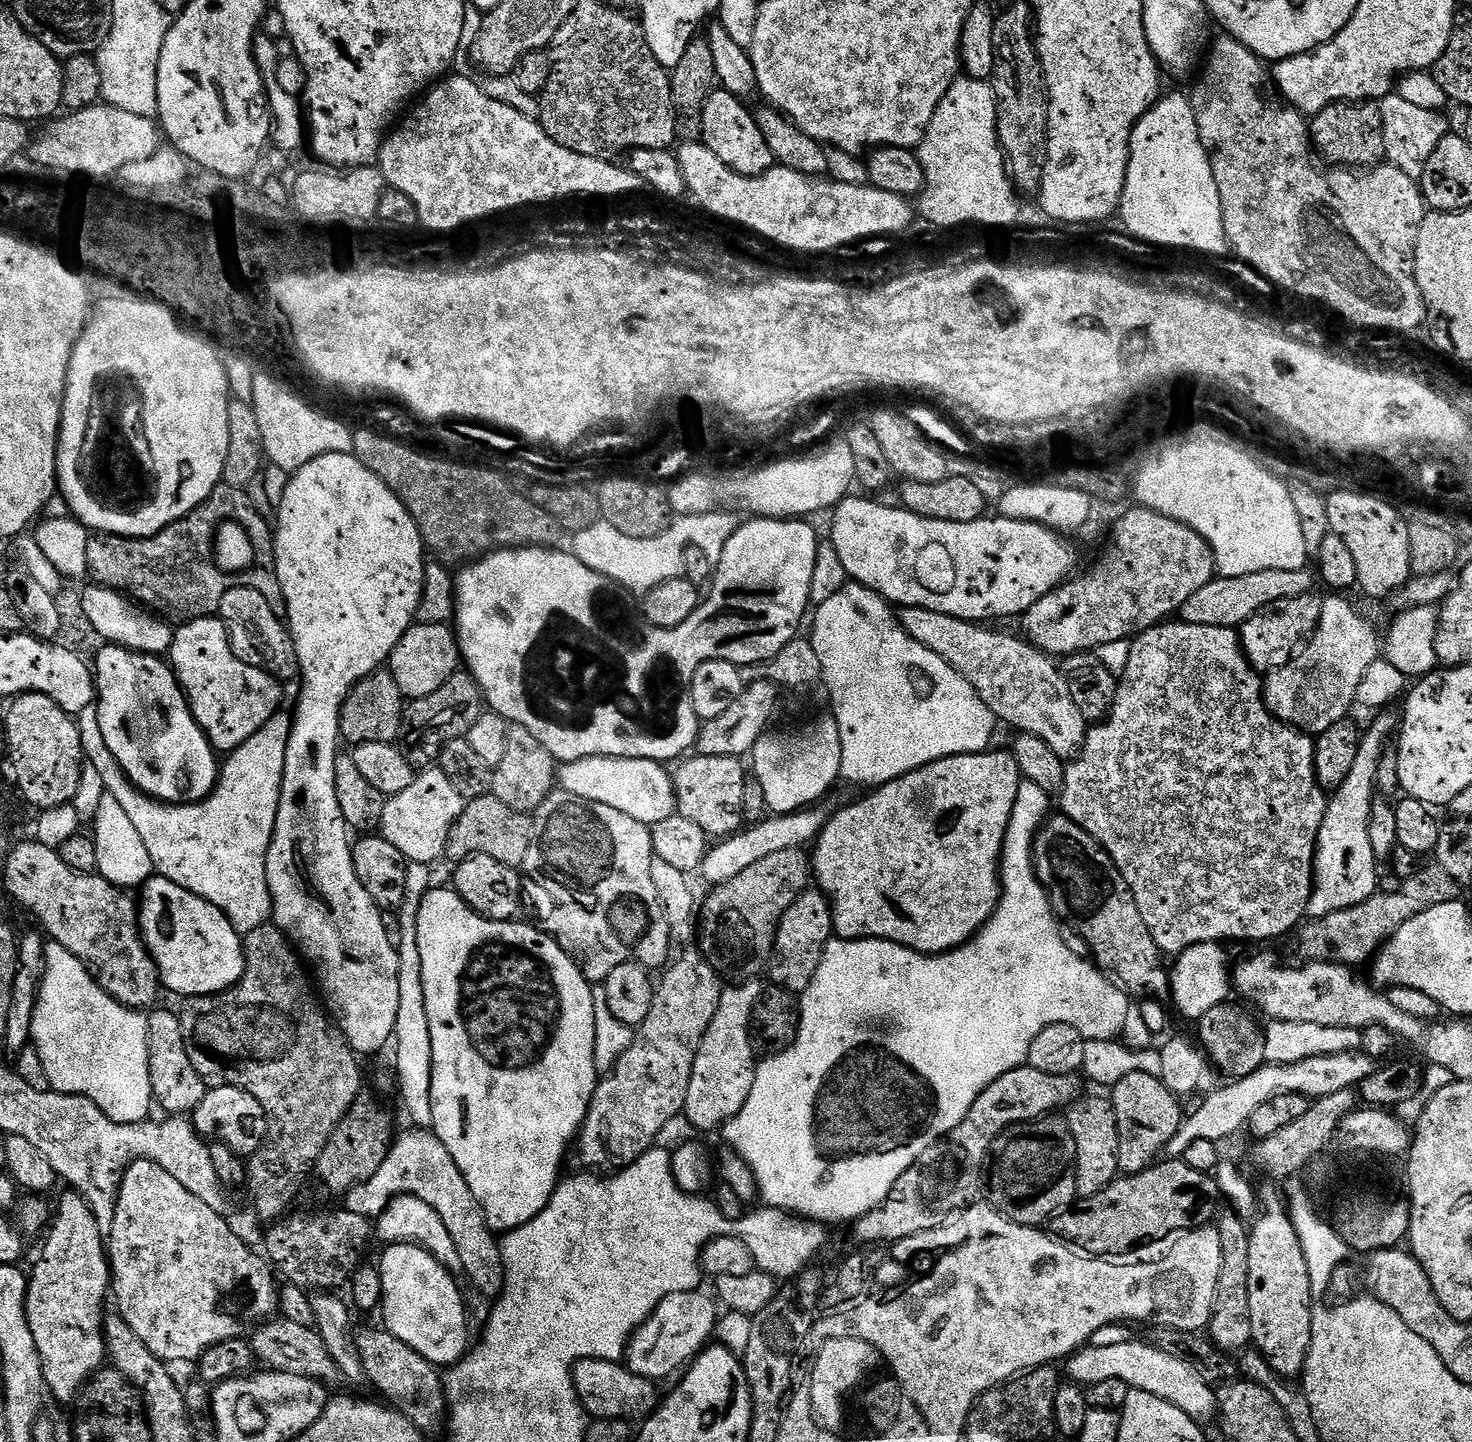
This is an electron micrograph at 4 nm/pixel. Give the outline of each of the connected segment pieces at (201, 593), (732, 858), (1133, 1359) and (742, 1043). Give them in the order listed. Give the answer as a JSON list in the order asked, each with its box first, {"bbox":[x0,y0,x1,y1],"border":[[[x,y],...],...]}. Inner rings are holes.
[{"bbox":[86,482,284,626],"border":[[[221,482],[192,513],[150,538],[89,535],[86,546],[88,576],[93,585],[123,592],[128,599],[135,600],[149,612],[176,626],[188,624],[192,620],[215,617],[220,611],[222,587],[218,581],[211,580],[212,570],[214,571],[211,559],[192,568],[192,540],[196,544],[211,545],[221,524],[232,521],[240,524],[249,535],[255,548],[255,559],[259,561],[251,569],[250,587],[258,590],[258,594],[270,602],[270,610],[274,610],[276,616],[283,617],[284,595],[282,586],[276,581],[276,570],[272,565],[274,532],[269,521],[268,524],[264,521],[264,514],[261,509],[253,506],[245,489]],[[192,572],[196,575],[196,580],[192,580]]]},{"bbox":[699,806,829,886],"border":[[[809,806],[799,812],[769,815],[759,824],[745,827],[735,836],[713,843],[704,855],[699,875],[704,876],[708,886],[715,886],[722,882],[730,882],[730,878],[738,878],[738,874],[742,874],[746,866],[754,866],[754,862],[761,858],[766,858],[769,854],[778,854],[778,850],[807,849],[828,823],[829,809],[820,807],[824,806]]]},{"bbox":[1067,1338,1217,1422],"border":[[[1133,1338],[1122,1342],[1122,1346],[1085,1346],[1067,1357],[1067,1364],[1067,1379],[1073,1384],[1087,1386],[1118,1378],[1118,1382],[1126,1382],[1129,1390],[1154,1394],[1154,1398],[1162,1398],[1170,1402],[1170,1406],[1178,1406],[1178,1410],[1191,1420],[1205,1422],[1217,1415],[1213,1385],[1202,1382],[1194,1369],[1151,1342],[1143,1344],[1139,1338]]]},{"bbox":[683,978,761,1132],"border":[[[748,978],[737,988],[725,987],[720,993],[718,1010],[714,1010],[714,1022],[706,1030],[694,1058],[694,1070],[690,1074],[690,1090],[686,1090],[683,1119],[688,1119],[700,1132],[723,1129],[746,1106],[758,1067],[758,1057],[752,1050],[750,1022],[752,1011],[760,1000],[761,981]]]}]

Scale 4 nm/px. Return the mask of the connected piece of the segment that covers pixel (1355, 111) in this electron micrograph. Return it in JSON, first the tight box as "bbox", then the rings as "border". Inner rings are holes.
{"bbox":[1310,102,1385,170],"border":[[[1345,102],[1326,106],[1317,116],[1311,117],[1310,135],[1312,147],[1321,161],[1329,160],[1332,166],[1347,166],[1352,170],[1364,170],[1376,166],[1385,159],[1382,114],[1376,102]]]}

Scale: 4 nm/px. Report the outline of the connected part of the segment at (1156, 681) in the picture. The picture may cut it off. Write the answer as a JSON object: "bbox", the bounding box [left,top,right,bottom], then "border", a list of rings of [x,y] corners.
{"bbox":[1058,622,1329,954],"border":[[[1161,622],[1155,628],[1146,629],[1132,640],[1130,662],[1126,662],[1126,670],[1119,673],[1116,697],[1112,703],[1112,709],[1108,711],[1103,720],[1093,723],[1089,727],[1088,732],[1084,735],[1084,745],[1064,769],[1064,784],[1058,793],[1058,799],[1060,799],[1059,811],[1073,820],[1082,830],[1086,830],[1086,834],[1093,836],[1104,847],[1108,857],[1114,862],[1114,866],[1118,866],[1122,878],[1126,878],[1126,886],[1130,886],[1130,890],[1134,894],[1138,914],[1142,914],[1142,922],[1146,924],[1146,930],[1150,934],[1150,938],[1158,945],[1161,953],[1168,954],[1168,952],[1172,952],[1171,954],[1179,954],[1185,952],[1190,946],[1225,942],[1224,940],[1276,940],[1279,936],[1286,935],[1292,927],[1295,929],[1305,919],[1308,898],[1312,893],[1312,861],[1316,855],[1316,839],[1318,838],[1318,830],[1322,826],[1322,818],[1328,809],[1329,797],[1316,782],[1316,767],[1314,766],[1316,746],[1313,737],[1309,733],[1299,731],[1289,724],[1281,723],[1265,706],[1261,673],[1257,672],[1249,664],[1248,659],[1245,658],[1240,647],[1240,634],[1237,629],[1223,628],[1222,626],[1194,626],[1183,622],[1168,623],[1172,622]]]}

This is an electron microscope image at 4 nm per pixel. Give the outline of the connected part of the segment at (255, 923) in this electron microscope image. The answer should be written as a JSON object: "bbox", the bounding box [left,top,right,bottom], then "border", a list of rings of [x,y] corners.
{"bbox":[78,706,292,934],"border":[[[89,706],[80,713],[78,717],[80,726],[80,737],[82,738],[82,750],[84,751],[84,759],[87,767],[97,776],[102,778],[102,786],[106,795],[117,800],[122,806],[123,812],[130,818],[130,822],[134,825],[134,830],[138,830],[142,843],[146,846],[146,854],[150,856],[150,862],[154,869],[155,875],[164,876],[170,882],[174,882],[178,886],[182,886],[182,890],[190,890],[190,894],[194,894],[198,898],[202,898],[206,902],[210,902],[214,906],[218,906],[218,910],[222,912],[229,922],[236,927],[237,932],[246,934],[250,930],[258,930],[263,924],[269,923],[272,915],[272,895],[268,890],[268,883],[264,874],[264,862],[268,853],[268,846],[272,841],[272,830],[276,821],[278,812],[278,802],[280,801],[280,787],[282,786],[282,774],[286,766],[286,746],[290,738],[290,730],[292,729],[292,716],[284,713],[284,710],[277,710],[272,717],[266,722],[266,726],[262,726],[260,730],[255,732],[250,738],[246,738],[246,742],[242,742],[242,746],[233,748],[227,753],[228,760],[219,765],[218,775],[216,777],[216,788],[204,800],[197,800],[195,804],[166,804],[162,800],[154,800],[151,796],[147,796],[145,792],[139,792],[136,787],[128,780],[128,775],[124,773],[118,766],[118,762],[114,758],[114,754],[110,754],[110,746],[106,746],[106,738],[102,738],[102,728],[98,726],[98,714],[95,707]]]}

